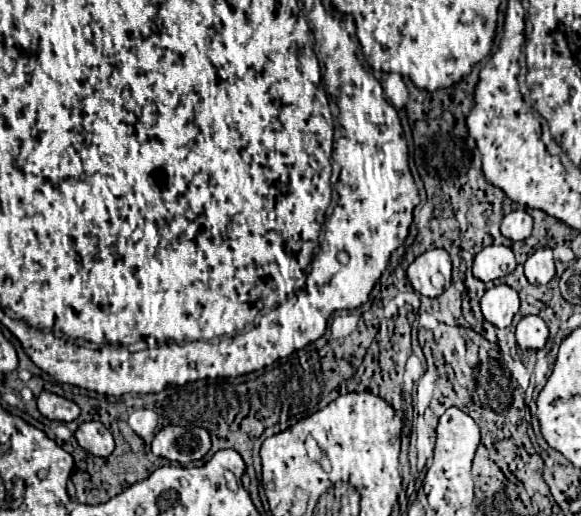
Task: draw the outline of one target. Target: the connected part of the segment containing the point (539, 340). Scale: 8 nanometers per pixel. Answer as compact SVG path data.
M527 315L517 323L515 337L523 349L543 349L549 339L549 329L541 317Z

